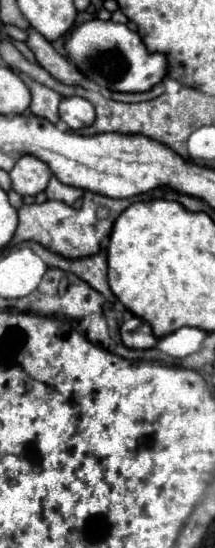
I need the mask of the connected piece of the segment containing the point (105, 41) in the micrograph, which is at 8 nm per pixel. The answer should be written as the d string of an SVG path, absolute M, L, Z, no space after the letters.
M95 18L73 28L65 48L75 66L89 80L113 92L147 92L157 86L169 72L169 60L165 54L149 54L137 32L111 20L103 22Z

